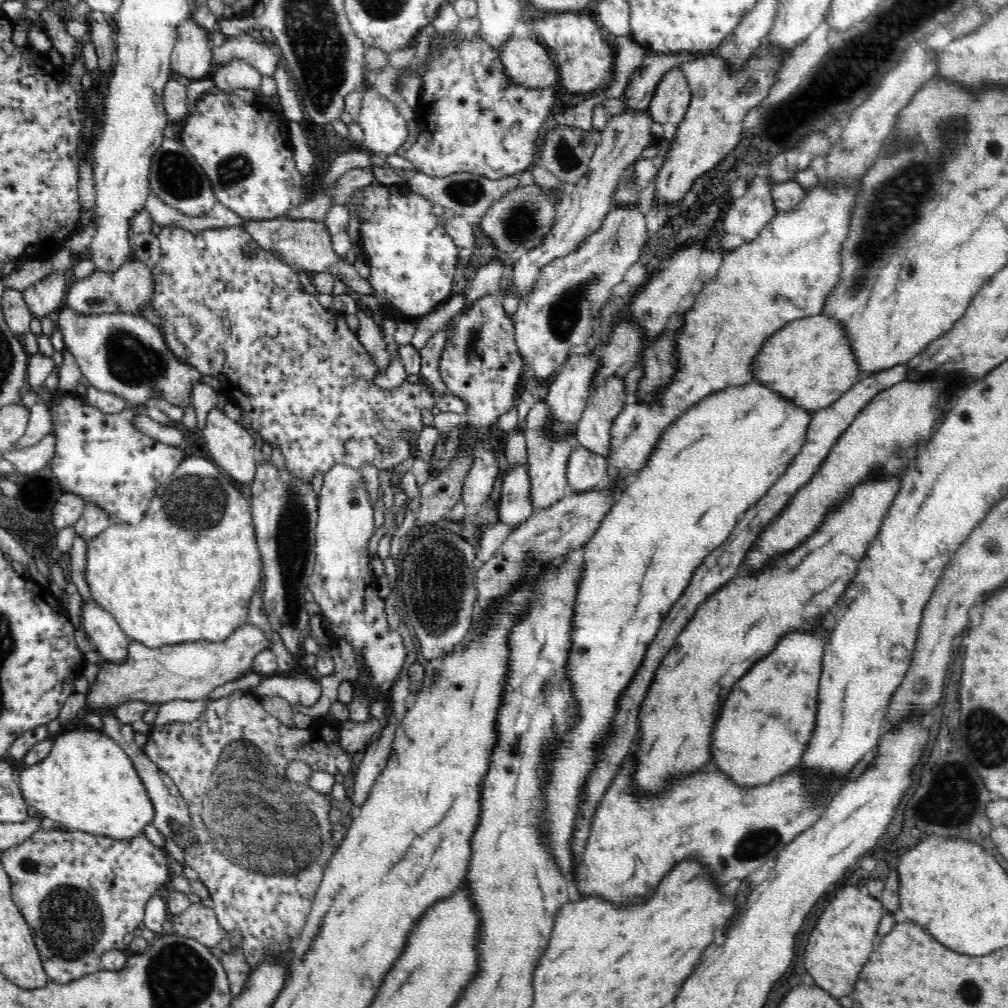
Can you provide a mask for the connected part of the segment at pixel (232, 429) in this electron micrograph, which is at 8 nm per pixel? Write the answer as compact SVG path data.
M216 407L209 411L205 429L201 432L208 452L212 454L212 458L220 466L220 470L232 477L247 492L250 484L254 482L254 476L256 476L256 465L254 464L258 460L253 436L240 422L228 418L224 411L216 409Z

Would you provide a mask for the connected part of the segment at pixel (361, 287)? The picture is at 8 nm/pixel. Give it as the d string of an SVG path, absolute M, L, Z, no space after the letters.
M281 217L272 220L261 221L244 221L243 226L256 244L262 249L274 253L281 261L296 270L312 271L313 273L330 273L341 279L346 284L349 292L357 292L360 295L373 295L379 300L379 309L385 314L396 315L399 310L390 302L381 298L373 289L368 279L364 279L358 275L358 271L354 269L354 265L348 263L346 259L342 259L336 254L332 241L330 241L330 233L324 221L313 221L310 219L290 219Z

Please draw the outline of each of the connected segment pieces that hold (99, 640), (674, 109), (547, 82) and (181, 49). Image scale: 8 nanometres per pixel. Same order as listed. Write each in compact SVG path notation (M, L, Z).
M83 600L83 603L81 621L90 644L104 660L122 665L128 659L126 646L130 638L116 619L94 600Z
M673 69L657 85L648 110L652 119L662 126L675 129L685 118L691 104L692 90L680 69Z
M508 40L500 50L500 61L504 65L504 75L512 85L528 89L560 88L560 71L544 44L532 40Z
M193 18L183 20L177 27L177 42L171 55L170 73L179 74L191 81L211 78L216 64L212 59L210 35Z

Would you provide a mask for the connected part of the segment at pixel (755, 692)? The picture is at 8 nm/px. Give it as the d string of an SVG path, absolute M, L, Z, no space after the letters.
M824 616L814 630L788 632L786 636L782 636L780 638L782 642L776 644L776 648L770 655L766 655L766 658L760 660L746 676L741 676L740 680L737 680L732 692L728 693L723 702L720 716L712 732L710 750L712 750L714 764L742 788L754 788L760 784L768 784L788 770L801 766L802 755L810 742L816 724L817 696L826 644L821 633L824 628L823 621Z

